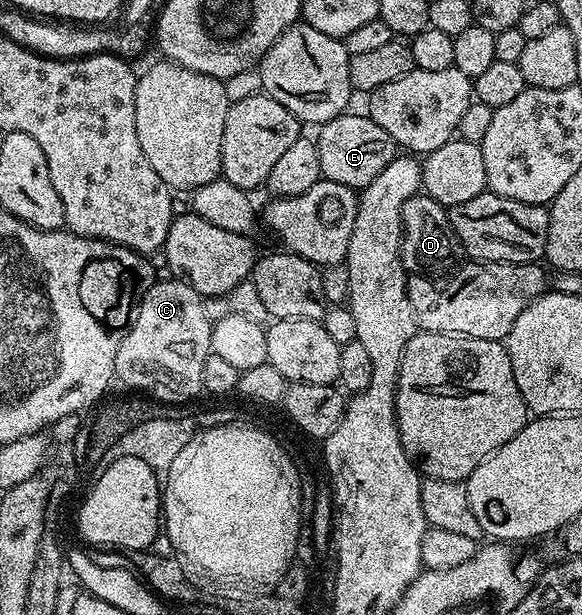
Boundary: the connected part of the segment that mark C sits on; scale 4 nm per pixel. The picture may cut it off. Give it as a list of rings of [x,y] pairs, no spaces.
[[[154,281],[153,287],[143,296],[137,319],[134,320],[133,327],[129,329],[129,334],[123,336],[123,344],[119,344],[119,352],[115,356],[115,374],[127,385],[134,386],[137,389],[134,391],[144,392],[164,403],[180,404],[202,393],[203,360],[207,360],[211,352],[213,322],[205,311],[206,299],[198,290],[191,288],[187,282],[168,281]]]

